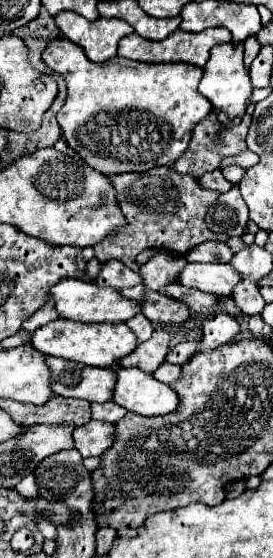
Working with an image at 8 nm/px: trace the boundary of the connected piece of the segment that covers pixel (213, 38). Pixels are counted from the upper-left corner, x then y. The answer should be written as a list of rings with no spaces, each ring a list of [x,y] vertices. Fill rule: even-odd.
[[[211,28],[211,30],[203,30],[203,32],[195,32],[195,34],[175,30],[171,36],[167,36],[165,40],[159,40],[159,42],[139,38],[139,34],[133,32],[119,42],[119,56],[129,58],[129,60],[139,60],[139,62],[185,62],[185,64],[203,68],[205,62],[209,60],[209,50],[223,42],[231,42],[231,34],[223,28]]]

